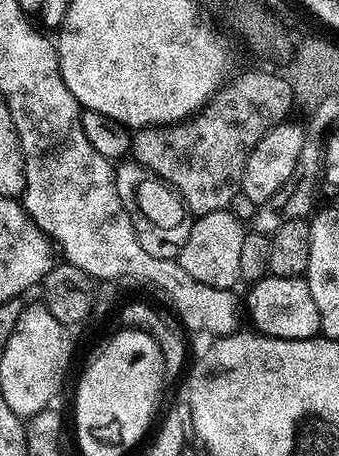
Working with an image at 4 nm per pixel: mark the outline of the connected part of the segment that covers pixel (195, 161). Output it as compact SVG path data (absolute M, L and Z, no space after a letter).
M258 67L241 73L239 77L236 75L224 84L215 93L215 97L195 115L175 124L155 124L152 128L141 128L134 133L130 155L135 163L142 164L151 175L158 176L160 180L166 180L182 195L188 209L199 216L226 209L230 205L233 196L242 189L249 154L257 150L257 146L261 146L261 142L265 142L273 130L284 127L290 121L287 119L290 118L291 111L297 107L295 94L285 79L270 67Z

